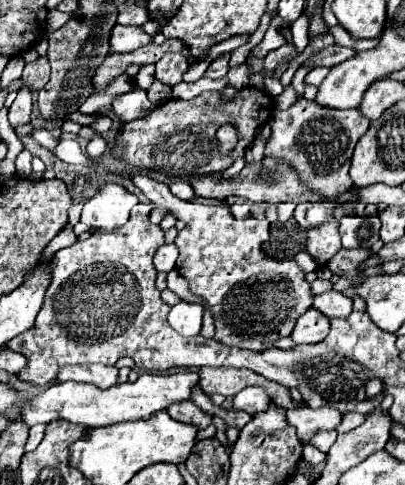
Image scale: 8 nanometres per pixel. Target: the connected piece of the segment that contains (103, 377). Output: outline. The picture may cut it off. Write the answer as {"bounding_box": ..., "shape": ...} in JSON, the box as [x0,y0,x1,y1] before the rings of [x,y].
{"bounding_box":[56,365,118,387],"shape":[[[72,365],[60,369],[56,381],[78,381],[92,383],[96,387],[112,387],[118,381],[118,369],[110,365]]]}

